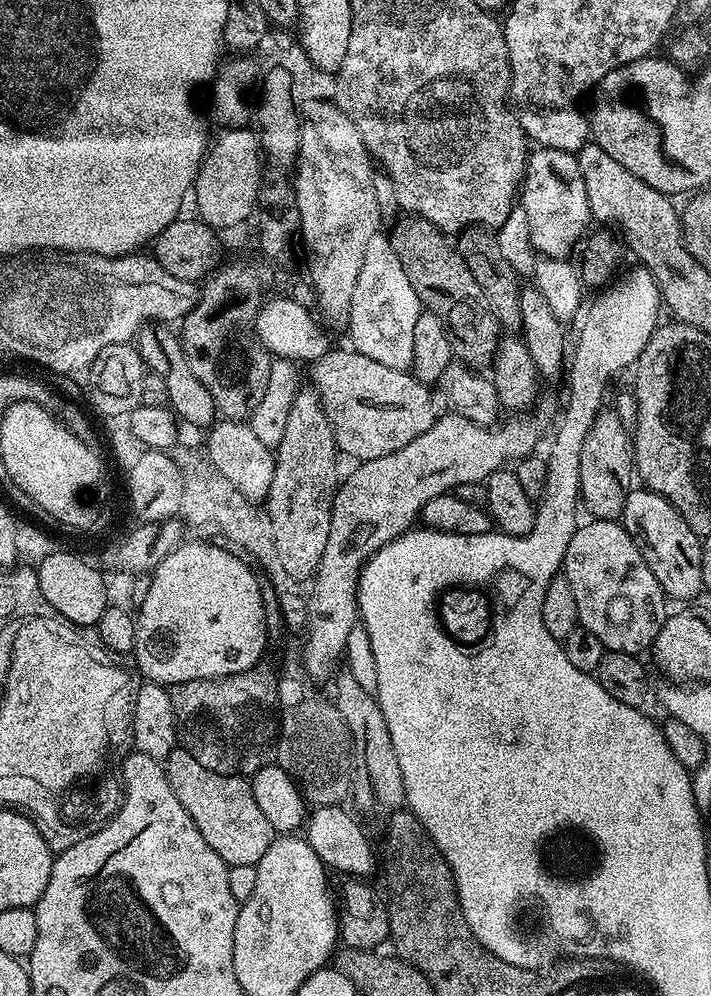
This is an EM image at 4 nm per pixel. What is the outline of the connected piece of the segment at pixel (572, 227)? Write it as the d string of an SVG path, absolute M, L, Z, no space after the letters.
M537 147L529 155L524 171L522 207L529 218L530 238L536 252L540 256L559 260L571 257L572 247L581 243L582 237L589 231L588 224L590 225L592 220L579 155L566 150Z

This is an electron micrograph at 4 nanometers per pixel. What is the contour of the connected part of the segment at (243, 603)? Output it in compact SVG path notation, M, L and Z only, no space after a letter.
M204 538L196 539L200 540L189 539L180 544L178 550L170 553L155 572L151 573L149 590L144 600L138 603L140 612L135 613L134 657L136 656L136 664L144 675L143 679L153 684L171 686L248 671L265 659L264 651L270 648L260 580L255 576L257 573L251 567L248 569L236 557L239 555L235 551Z

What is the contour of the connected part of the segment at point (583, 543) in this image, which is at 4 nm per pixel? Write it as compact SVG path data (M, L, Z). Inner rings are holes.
M595 518L581 523L577 527L574 538L570 538L570 546L566 546L564 555L563 576L570 582L570 590L574 590L574 603L578 606L579 627L590 630L598 642L602 642L609 652L631 652L640 654L651 649L658 638L658 630L664 624L666 597L662 586L658 586L658 578L650 574L650 566L646 566L646 558L634 546L630 534L623 523L615 520L597 520Z

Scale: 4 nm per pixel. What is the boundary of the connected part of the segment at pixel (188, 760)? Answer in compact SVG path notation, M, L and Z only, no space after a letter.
M181 746L173 748L170 755L163 761L163 766L174 794L178 794L178 802L182 802L186 814L190 814L190 818L194 818L194 826L198 826L202 838L206 838L210 850L214 850L214 854L218 854L218 858L222 858L225 864L255 865L262 858L262 854L266 854L266 850L270 850L272 841L277 839L278 833L272 829L270 821L263 816L258 802L254 802L254 790L245 777L241 775L227 776L206 770L194 758L194 755L188 753Z

